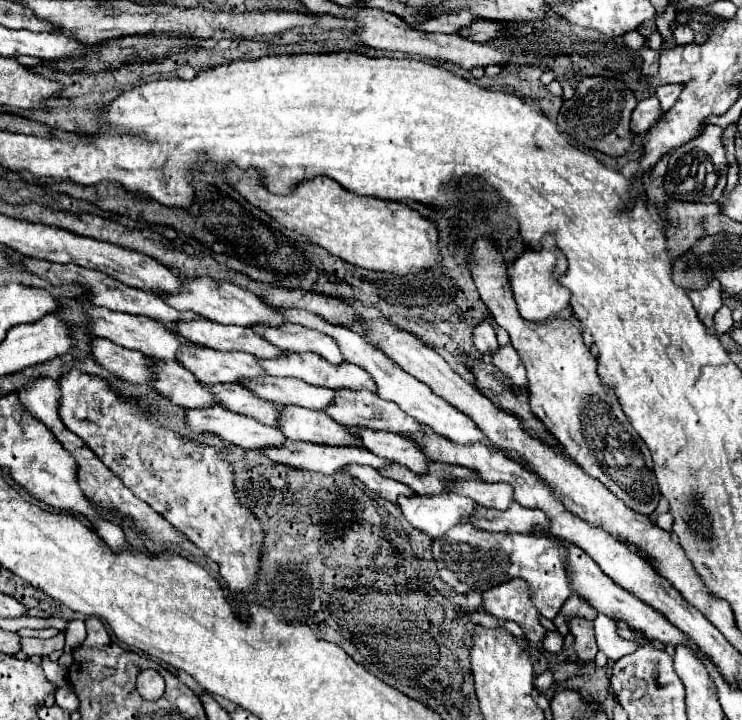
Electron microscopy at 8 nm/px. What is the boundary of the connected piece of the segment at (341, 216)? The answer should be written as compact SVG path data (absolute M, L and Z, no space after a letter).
M233 164L223 168L223 178L231 184L249 204L267 212L281 226L307 236L313 244L329 250L333 256L367 270L409 274L439 264L437 228L431 220L423 218L417 210L401 202L359 196L345 190L339 182L315 176L303 180L287 196L271 194L255 168L241 170Z

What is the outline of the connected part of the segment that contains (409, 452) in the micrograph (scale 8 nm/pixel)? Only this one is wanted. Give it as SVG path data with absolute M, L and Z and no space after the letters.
M355 428L355 434L361 440L363 448L373 452L375 456L395 460L397 464L403 464L417 474L425 472L425 468L429 464L429 458L425 454L421 454L417 444L401 438L399 434L381 432L381 430L373 432L371 428Z

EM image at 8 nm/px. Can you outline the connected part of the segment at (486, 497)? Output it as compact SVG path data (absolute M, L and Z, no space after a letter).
M453 480L447 484L449 492L471 498L475 504L485 508L505 510L513 502L513 490L505 482L481 482L481 480Z

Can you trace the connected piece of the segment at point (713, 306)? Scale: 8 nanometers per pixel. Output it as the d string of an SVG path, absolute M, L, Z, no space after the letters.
M709 282L709 286L705 290L689 292L689 298L697 310L699 320L705 324L705 328L711 328L713 326L713 314L723 306L721 286L717 282Z

